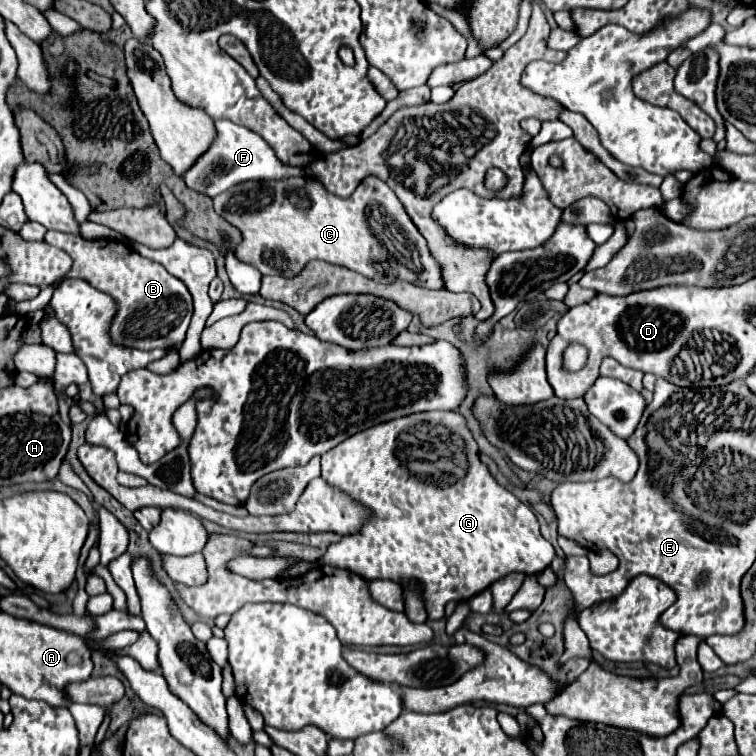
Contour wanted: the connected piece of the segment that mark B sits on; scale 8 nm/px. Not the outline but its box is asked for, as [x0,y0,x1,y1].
[44,232,192,350]

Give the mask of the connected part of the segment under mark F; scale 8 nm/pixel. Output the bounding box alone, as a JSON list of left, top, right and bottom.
[184,118,304,198]

